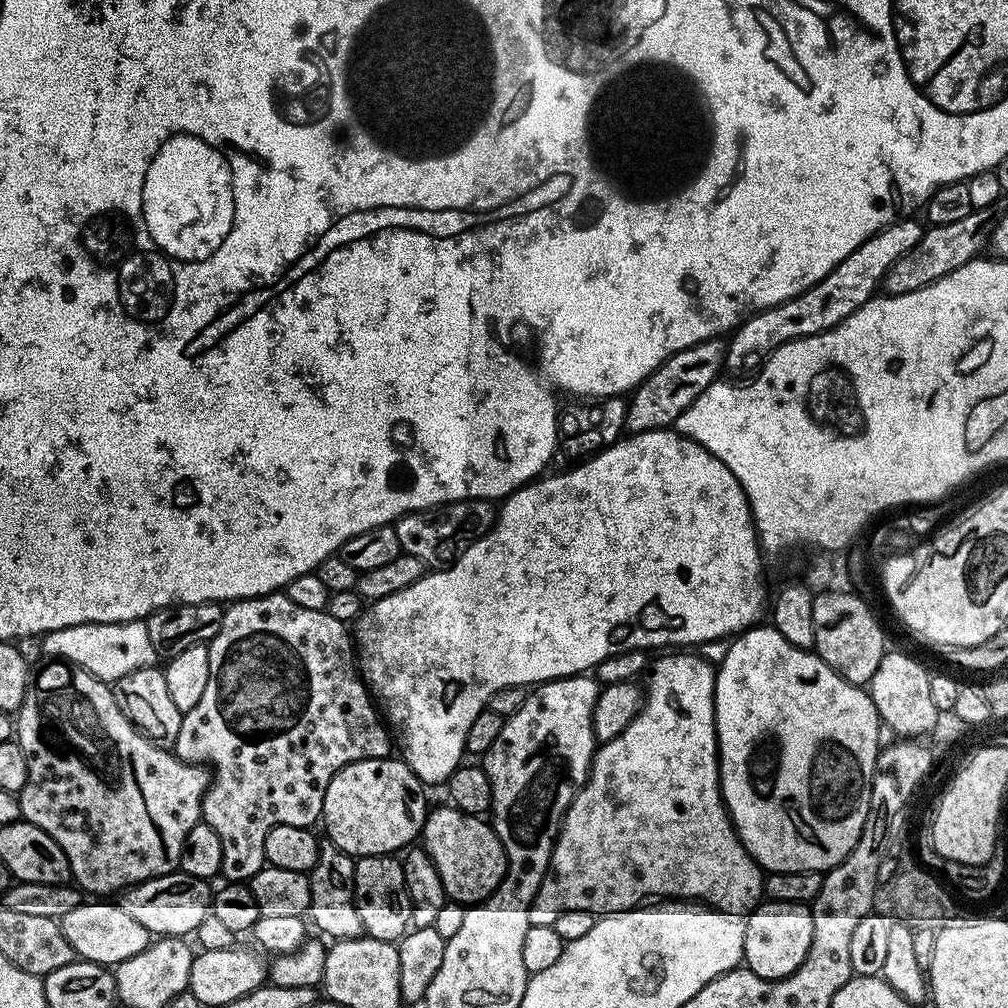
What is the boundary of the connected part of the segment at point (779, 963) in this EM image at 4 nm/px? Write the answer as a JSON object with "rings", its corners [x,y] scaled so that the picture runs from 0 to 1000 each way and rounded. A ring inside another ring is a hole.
{"rings":[[[755,896],[738,913],[737,955],[757,972],[775,972],[792,962],[804,942],[806,907],[797,897]]]}

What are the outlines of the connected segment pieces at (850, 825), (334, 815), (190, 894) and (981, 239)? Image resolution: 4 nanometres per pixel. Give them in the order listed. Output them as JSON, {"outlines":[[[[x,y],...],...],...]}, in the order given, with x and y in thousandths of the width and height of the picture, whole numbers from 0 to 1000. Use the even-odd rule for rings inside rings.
{"outlines":[[[[747,621],[722,639],[722,648],[710,663],[710,735],[714,745],[714,787],[732,831],[755,862],[762,865],[815,865],[835,856],[851,835],[865,795],[865,770],[875,735],[875,715],[864,689],[854,680],[839,677],[809,646],[793,643],[765,621]]],[[[389,753],[356,754],[344,758],[342,762],[335,764],[335,768],[331,768],[327,780],[323,780],[319,818],[325,824],[324,832],[332,841],[338,841],[344,849],[356,851],[393,847],[404,842],[412,834],[409,832],[412,829],[414,832],[421,824],[421,813],[427,805],[427,797],[421,791],[422,779],[417,777],[400,753]]],[[[176,863],[136,877],[134,881],[126,882],[121,889],[121,900],[125,903],[125,907],[129,907],[129,911],[141,915],[141,919],[145,919],[148,927],[154,927],[156,930],[183,931],[193,926],[200,911],[207,908],[212,885],[209,880],[207,882],[206,880],[208,880],[207,874],[192,871],[188,867]]],[[[983,202],[977,206],[965,206],[958,216],[950,220],[941,220],[939,224],[924,224],[918,229],[917,234],[887,264],[877,273],[876,289],[882,294],[903,292],[907,288],[915,288],[915,284],[923,284],[931,280],[938,272],[958,264],[973,253],[975,246],[981,243],[986,224],[992,219],[994,209],[992,202]]]]}

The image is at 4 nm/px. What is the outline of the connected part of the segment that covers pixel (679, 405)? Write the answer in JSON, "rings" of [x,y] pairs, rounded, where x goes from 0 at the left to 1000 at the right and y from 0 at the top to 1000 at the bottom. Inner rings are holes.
{"rings":[[[717,336],[692,339],[681,347],[673,347],[661,359],[654,361],[640,377],[622,394],[623,407],[621,409],[620,426],[624,430],[644,429],[654,425],[666,426],[672,415],[696,391],[705,381],[711,380],[710,373],[719,368],[718,351],[720,341]]]}

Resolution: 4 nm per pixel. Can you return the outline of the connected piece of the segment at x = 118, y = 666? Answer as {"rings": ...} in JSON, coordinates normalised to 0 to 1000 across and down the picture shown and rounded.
{"rings":[[[126,615],[120,619],[65,621],[62,625],[47,628],[43,632],[43,641],[45,652],[76,659],[81,665],[93,669],[93,673],[104,677],[125,673],[125,669],[133,665],[150,663],[157,655],[143,615]]]}

